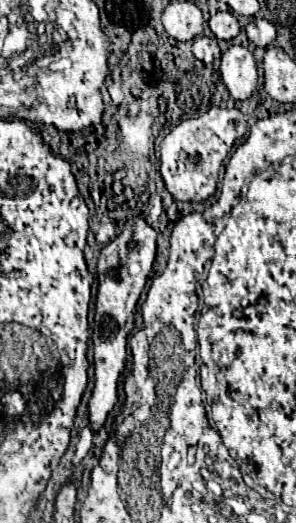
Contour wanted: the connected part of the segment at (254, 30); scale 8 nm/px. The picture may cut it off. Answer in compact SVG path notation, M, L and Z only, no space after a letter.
M254 18L248 26L246 26L246 34L248 34L248 40L256 46L262 46L266 48L268 44L272 44L272 40L276 38L276 28L264 20L264 18Z

